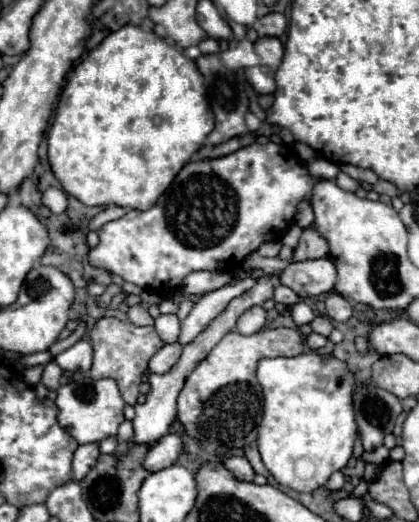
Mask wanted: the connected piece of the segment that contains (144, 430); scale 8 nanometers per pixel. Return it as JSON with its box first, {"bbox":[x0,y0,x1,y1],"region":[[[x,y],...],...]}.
{"bbox":[130,275,278,445],"region":[[[268,275],[258,277],[258,283],[256,283],[250,291],[246,291],[244,295],[232,299],[232,301],[228,303],[228,307],[224,309],[224,313],[218,315],[192,343],[188,343],[188,345],[182,349],[182,355],[180,355],[178,363],[176,363],[168,373],[164,373],[164,375],[154,375],[154,373],[150,373],[150,375],[148,375],[148,383],[150,383],[150,391],[148,391],[148,395],[146,395],[148,399],[146,399],[144,405],[136,405],[136,407],[134,407],[134,409],[136,409],[136,417],[134,417],[134,421],[132,421],[132,425],[134,425],[134,437],[130,439],[130,443],[134,443],[134,445],[150,445],[150,443],[158,441],[160,437],[164,437],[164,435],[170,431],[170,425],[172,425],[172,421],[176,419],[176,399],[178,399],[178,393],[180,393],[182,387],[184,387],[186,377],[194,371],[194,367],[214,349],[214,345],[216,345],[228,331],[234,331],[236,319],[238,319],[246,309],[250,309],[250,307],[254,307],[254,305],[262,305],[266,299],[272,297],[272,291],[274,291],[276,285],[278,285],[278,279],[274,279],[274,277],[268,277]]]}

